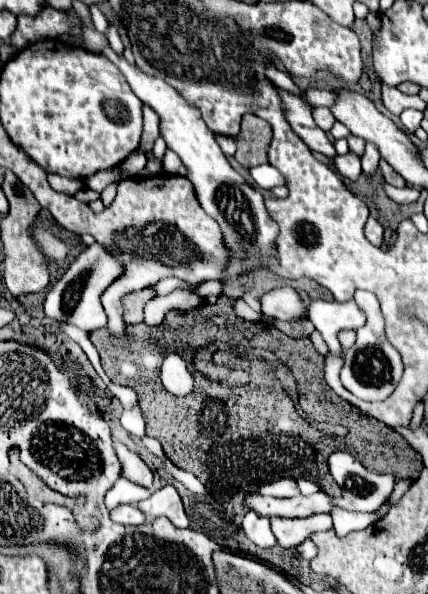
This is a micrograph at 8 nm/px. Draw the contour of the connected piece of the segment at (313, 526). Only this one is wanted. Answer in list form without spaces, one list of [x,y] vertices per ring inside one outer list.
[[[315,514],[307,518],[271,518],[271,530],[277,538],[277,544],[283,548],[295,548],[299,546],[309,534],[329,530],[331,516],[329,514]]]

